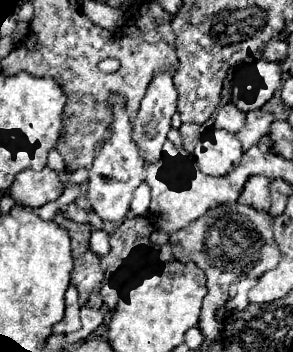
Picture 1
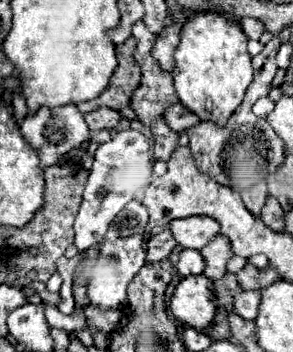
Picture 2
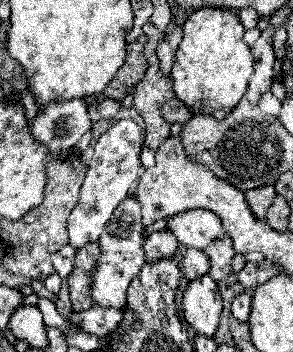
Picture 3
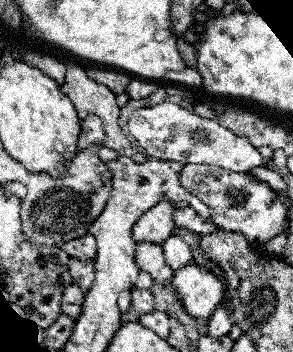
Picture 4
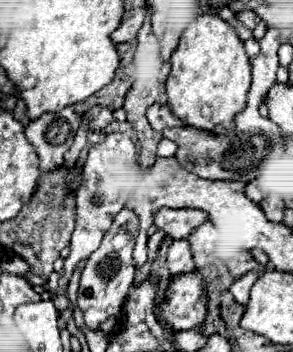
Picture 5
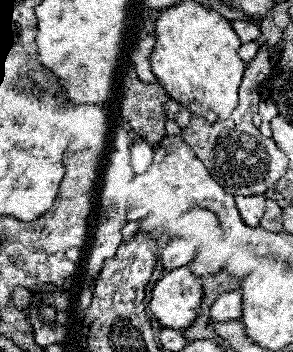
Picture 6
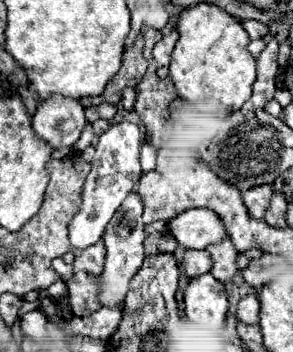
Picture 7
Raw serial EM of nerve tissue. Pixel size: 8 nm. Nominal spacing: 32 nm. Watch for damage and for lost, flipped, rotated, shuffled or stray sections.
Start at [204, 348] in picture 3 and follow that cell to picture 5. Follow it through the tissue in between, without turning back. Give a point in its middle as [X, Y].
[191, 340]

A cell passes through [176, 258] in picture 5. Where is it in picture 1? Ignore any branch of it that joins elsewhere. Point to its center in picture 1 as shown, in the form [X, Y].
[229, 118]

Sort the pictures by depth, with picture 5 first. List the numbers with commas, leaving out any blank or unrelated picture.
5, 4, 2, 3, 7, 6, 1

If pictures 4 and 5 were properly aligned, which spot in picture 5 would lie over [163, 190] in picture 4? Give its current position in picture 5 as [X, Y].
[156, 206]

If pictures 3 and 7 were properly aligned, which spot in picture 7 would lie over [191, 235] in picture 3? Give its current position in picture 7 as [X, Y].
[188, 235]

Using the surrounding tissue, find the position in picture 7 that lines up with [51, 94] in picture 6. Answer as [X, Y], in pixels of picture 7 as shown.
[24, 86]

